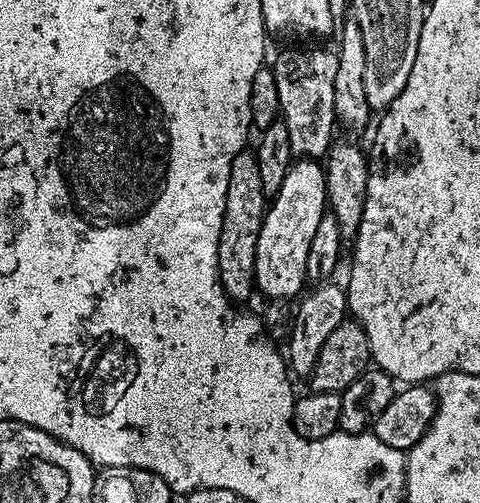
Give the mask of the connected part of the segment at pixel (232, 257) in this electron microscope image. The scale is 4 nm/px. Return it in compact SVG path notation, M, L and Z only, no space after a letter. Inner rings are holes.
M248 148L239 150L230 164L230 184L226 184L226 208L222 212L222 228L216 236L216 268L220 273L220 283L236 304L246 301L256 290L258 232L262 232L265 209L266 195L262 188L262 176L258 176L256 155Z

